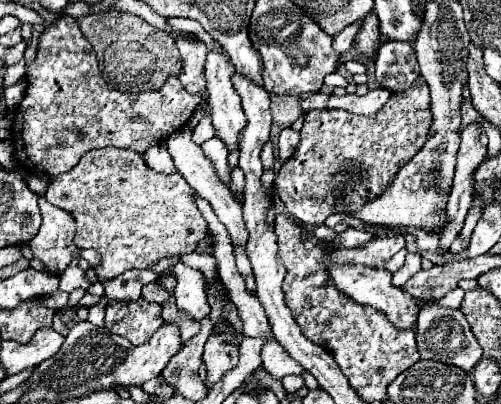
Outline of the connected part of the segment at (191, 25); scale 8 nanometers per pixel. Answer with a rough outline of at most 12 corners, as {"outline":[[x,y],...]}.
{"outline":[[166,18],[172,30],[194,32],[208,48],[220,48],[196,20]]}

